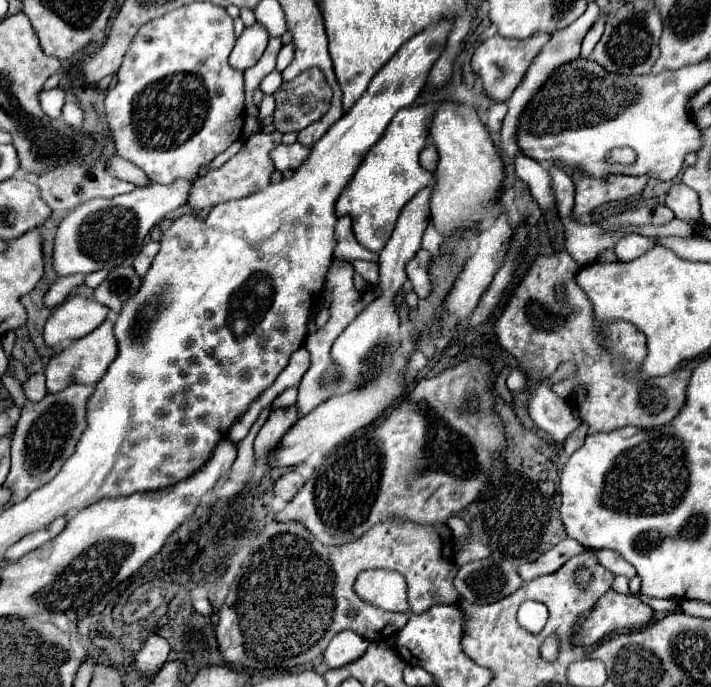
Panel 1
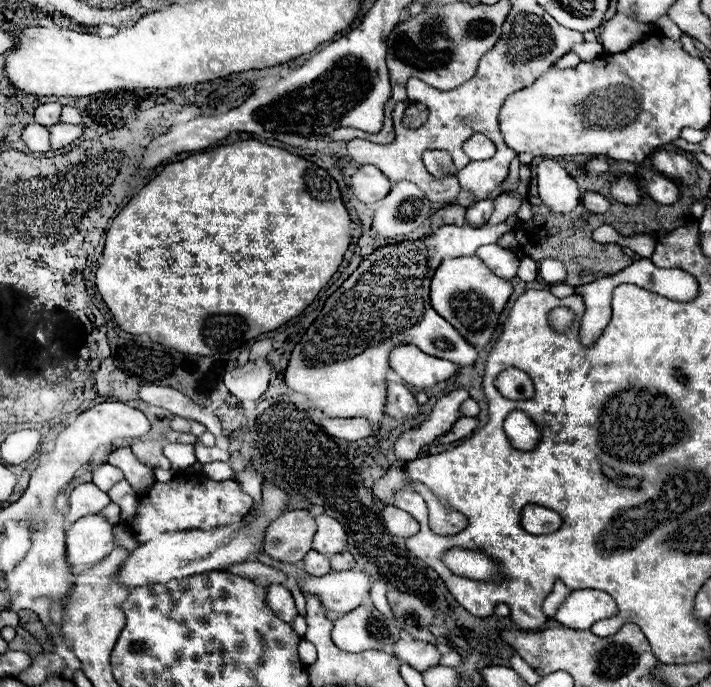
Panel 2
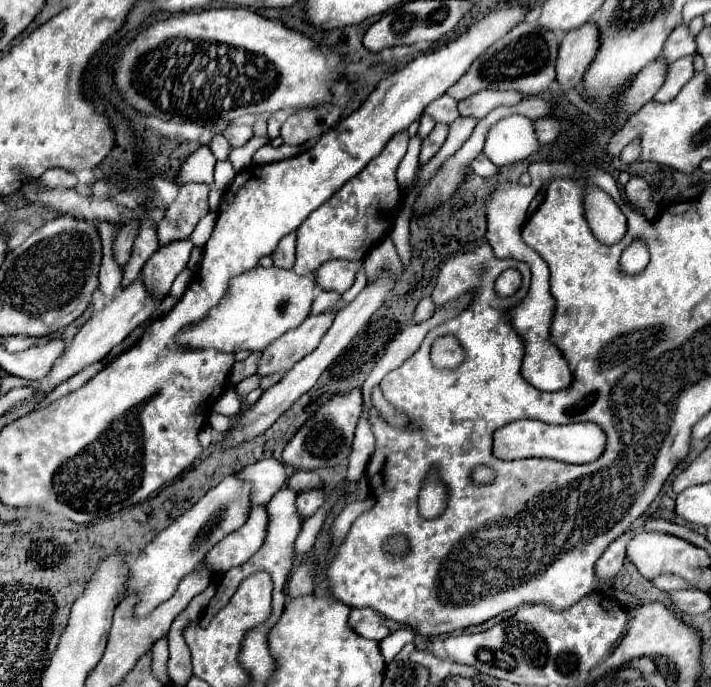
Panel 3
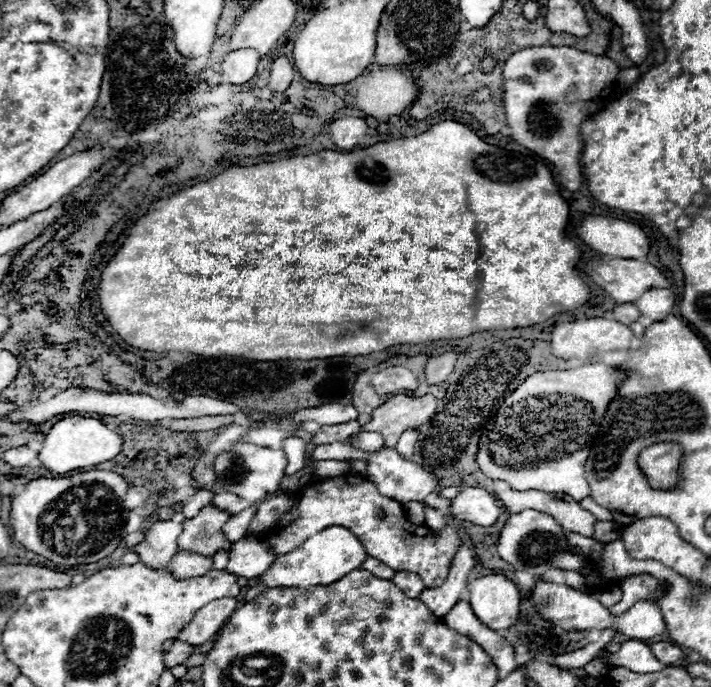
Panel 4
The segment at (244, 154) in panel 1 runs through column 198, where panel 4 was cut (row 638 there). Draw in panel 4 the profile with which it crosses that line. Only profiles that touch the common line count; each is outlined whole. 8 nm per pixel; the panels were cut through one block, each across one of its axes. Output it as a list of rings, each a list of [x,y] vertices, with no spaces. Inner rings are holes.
[[[228,598],[228,600],[216,600],[212,604],[206,604],[196,612],[196,616],[180,630],[178,640],[200,646],[206,640],[210,640],[222,624],[228,620],[228,616],[238,608],[238,598]]]

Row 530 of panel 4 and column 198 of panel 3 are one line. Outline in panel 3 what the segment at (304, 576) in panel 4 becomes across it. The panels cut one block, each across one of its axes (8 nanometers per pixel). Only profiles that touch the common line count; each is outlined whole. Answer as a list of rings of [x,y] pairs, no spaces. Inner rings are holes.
[[[256,266],[248,272],[242,272],[240,276],[232,278],[228,284],[228,294],[220,300],[204,320],[198,320],[196,324],[182,328],[178,332],[178,338],[174,340],[176,348],[188,348],[188,350],[200,350],[200,348],[214,348],[218,352],[238,352],[238,350],[264,350],[272,340],[288,332],[290,328],[298,328],[310,314],[312,300],[316,296],[316,284],[310,276],[298,276],[294,270],[284,270],[284,268],[264,268]]]

